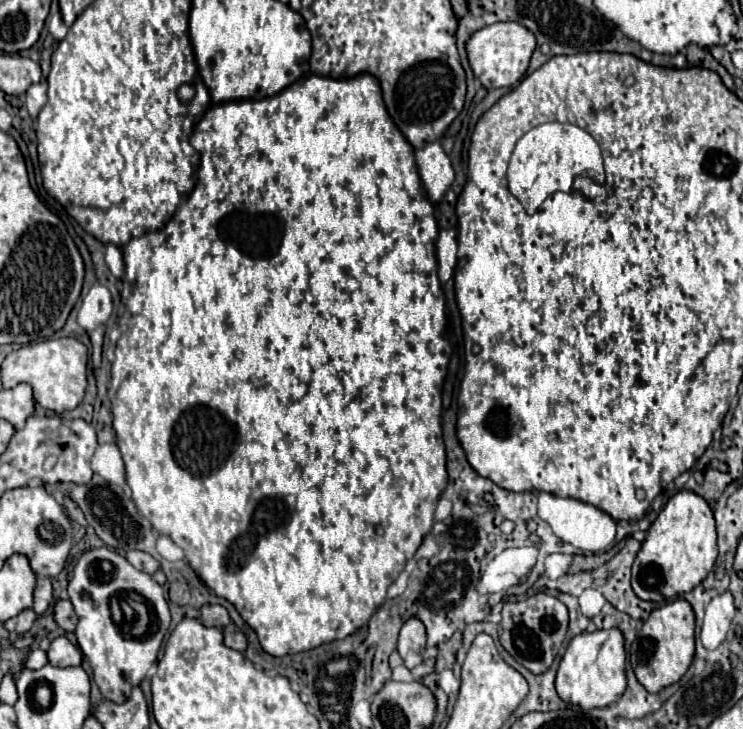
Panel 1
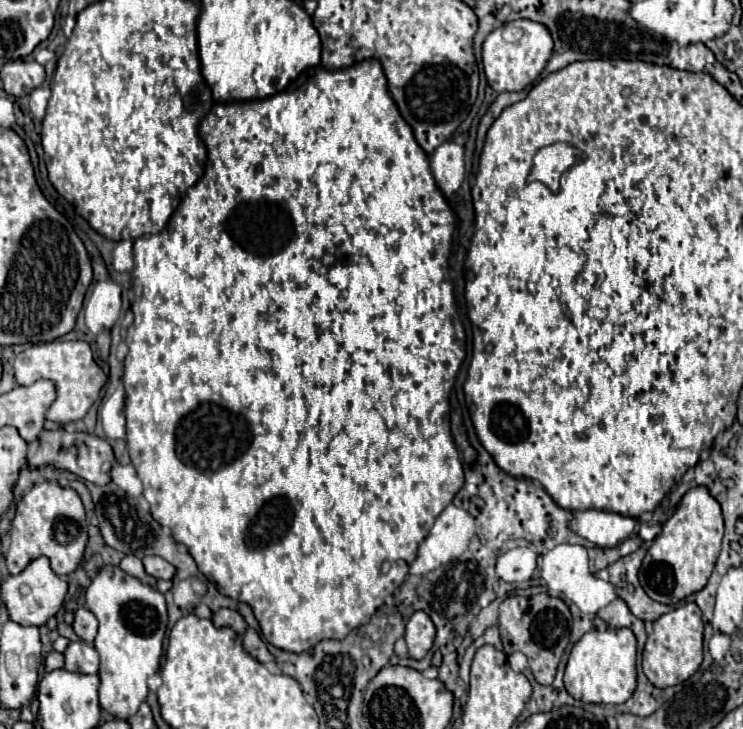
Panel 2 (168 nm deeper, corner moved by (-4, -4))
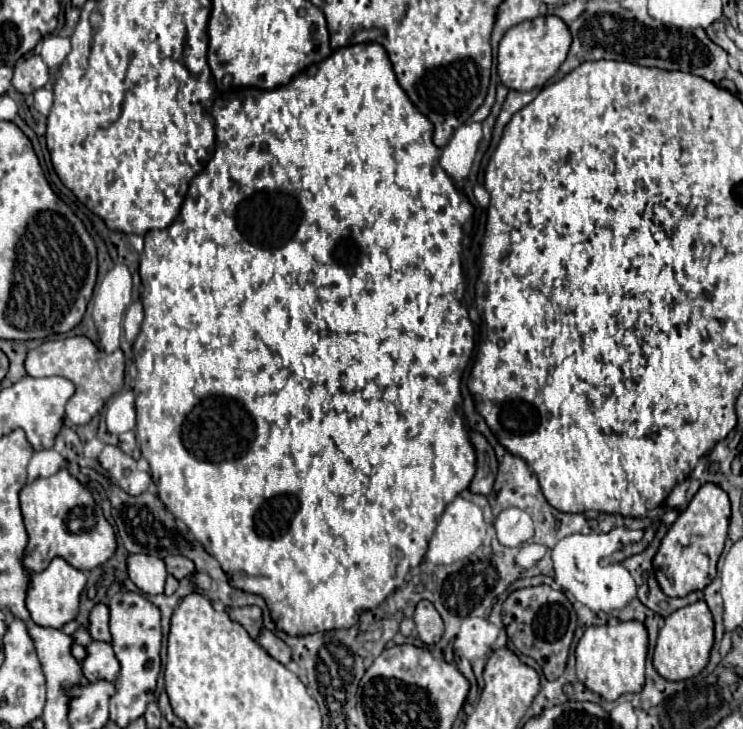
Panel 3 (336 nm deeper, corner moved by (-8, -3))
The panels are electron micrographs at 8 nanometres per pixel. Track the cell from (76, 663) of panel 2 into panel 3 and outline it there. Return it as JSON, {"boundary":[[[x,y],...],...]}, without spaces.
{"boundary":[[[93,641],[91,645],[85,647],[87,657],[81,661],[81,671],[87,681],[95,679],[115,679],[115,671],[119,671],[119,663],[115,663],[115,655],[111,651],[109,643]]]}

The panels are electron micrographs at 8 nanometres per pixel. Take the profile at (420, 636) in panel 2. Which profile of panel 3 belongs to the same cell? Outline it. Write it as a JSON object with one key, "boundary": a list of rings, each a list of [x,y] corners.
{"boundary":[[[419,601],[413,615],[419,639],[425,645],[435,645],[443,635],[443,619],[429,601]]]}

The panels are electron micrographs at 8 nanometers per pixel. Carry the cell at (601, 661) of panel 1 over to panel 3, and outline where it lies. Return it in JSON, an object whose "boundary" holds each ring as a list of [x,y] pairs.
{"boundary":[[[625,621],[615,625],[593,625],[589,627],[577,649],[577,679],[593,693],[601,695],[605,701],[615,701],[623,693],[639,693],[645,683],[645,657],[647,657],[647,629],[643,623]]]}

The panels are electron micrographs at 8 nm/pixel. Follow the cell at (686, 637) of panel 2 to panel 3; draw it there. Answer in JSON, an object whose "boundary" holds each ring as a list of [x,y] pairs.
{"boundary":[[[697,601],[687,605],[665,619],[665,625],[659,629],[657,645],[653,651],[653,667],[663,675],[667,681],[685,681],[689,677],[699,675],[707,661],[713,647],[713,619],[705,601]]]}

